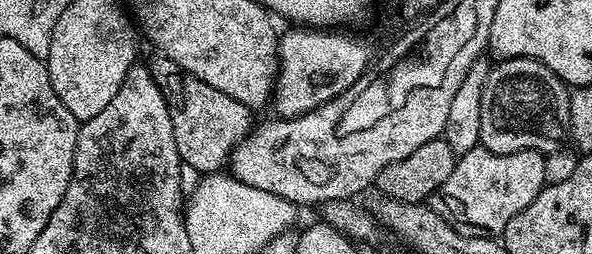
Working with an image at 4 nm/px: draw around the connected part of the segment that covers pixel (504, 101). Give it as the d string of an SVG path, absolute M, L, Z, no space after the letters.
M528 57L499 61L485 79L485 91L481 91L480 146L494 153L560 152L566 146L563 144L568 144L571 132L570 98L568 86L540 61Z

